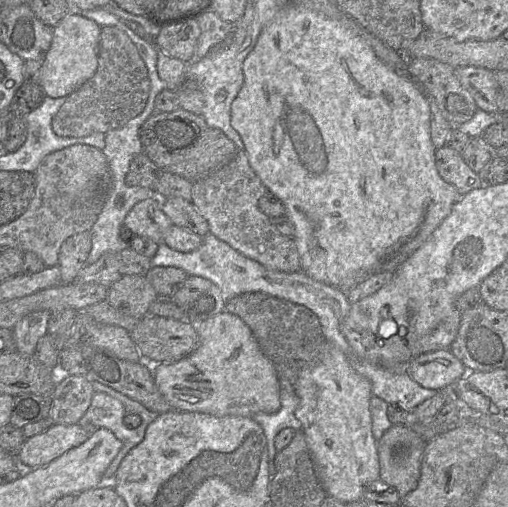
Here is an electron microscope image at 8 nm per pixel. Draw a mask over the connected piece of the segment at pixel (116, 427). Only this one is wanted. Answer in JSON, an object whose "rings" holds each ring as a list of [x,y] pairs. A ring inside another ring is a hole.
{"rings":[[[94,392],[90,406],[84,414],[84,417],[97,428],[110,430],[122,442],[120,451],[104,473],[104,480],[108,482],[113,479],[127,453],[143,440],[147,426],[158,415],[145,406],[130,407],[130,414],[137,414],[141,418],[139,426],[133,429],[126,427],[124,424],[126,411],[123,404],[103,392]]]}

